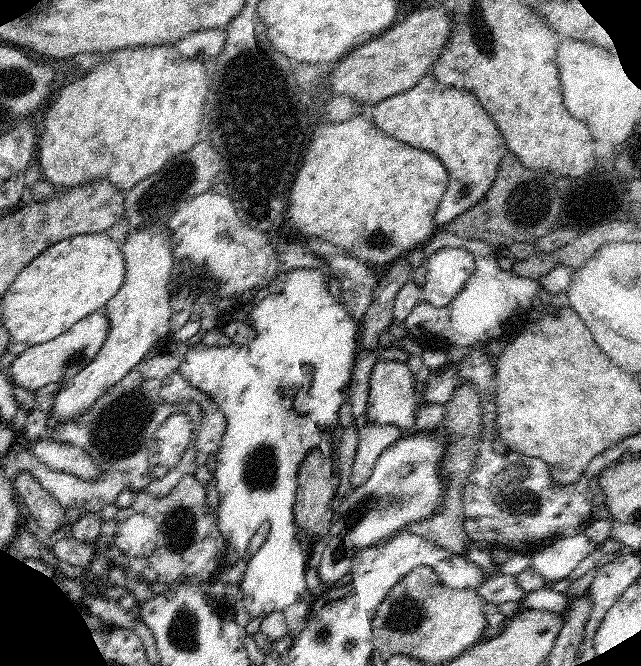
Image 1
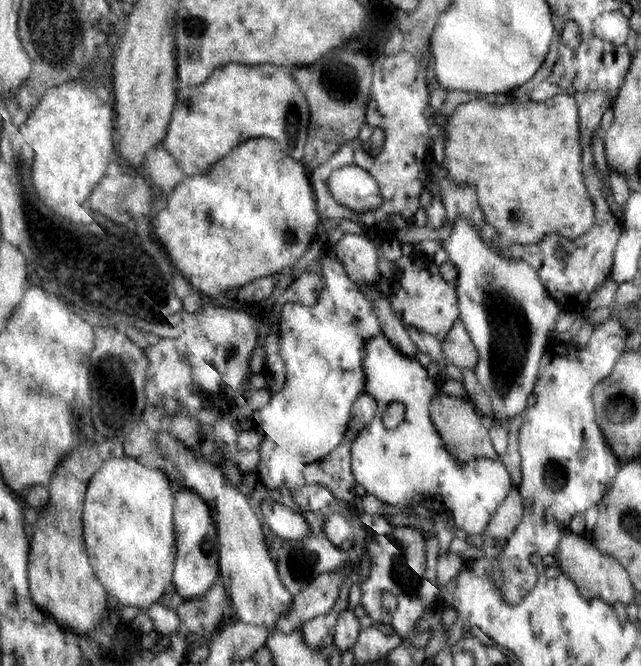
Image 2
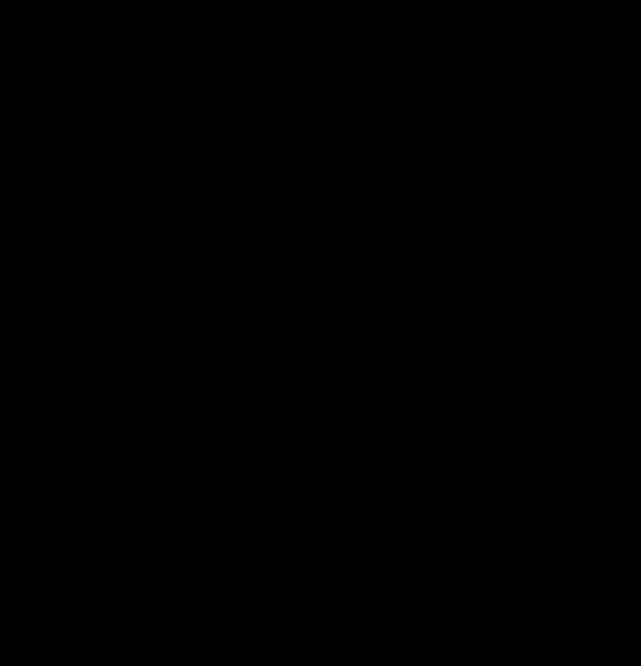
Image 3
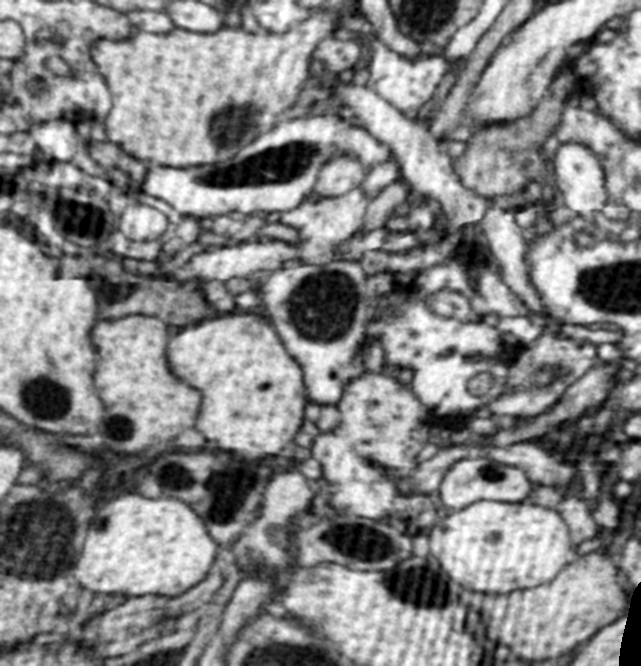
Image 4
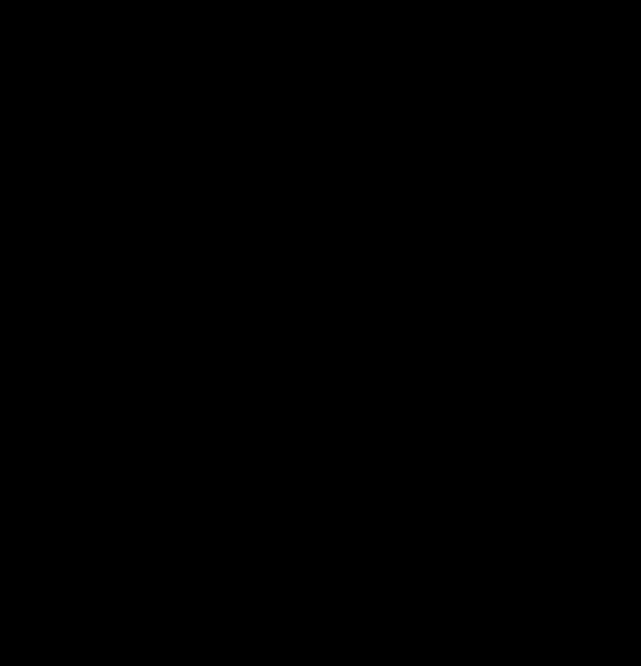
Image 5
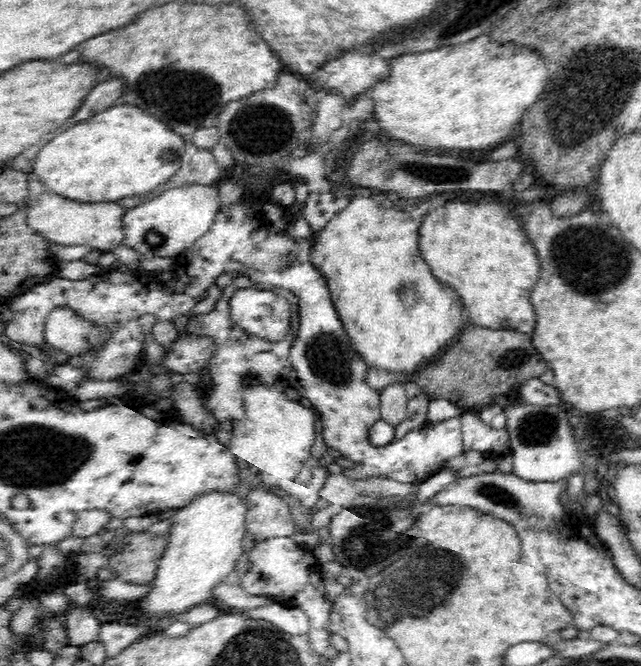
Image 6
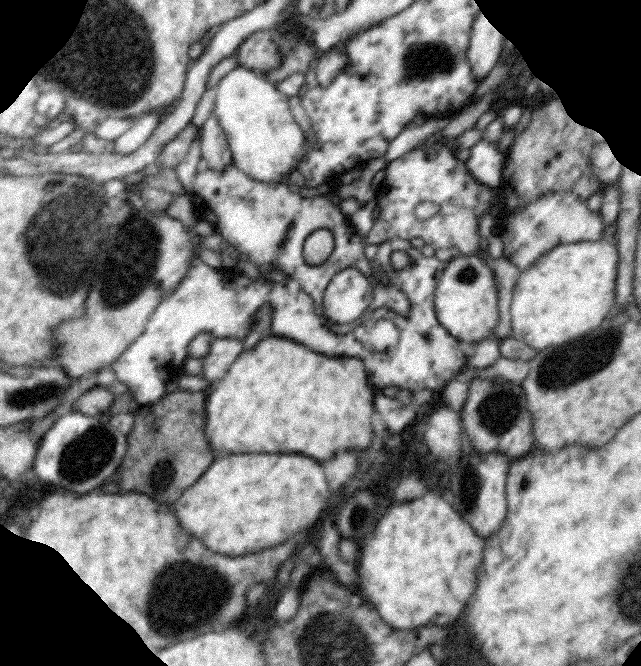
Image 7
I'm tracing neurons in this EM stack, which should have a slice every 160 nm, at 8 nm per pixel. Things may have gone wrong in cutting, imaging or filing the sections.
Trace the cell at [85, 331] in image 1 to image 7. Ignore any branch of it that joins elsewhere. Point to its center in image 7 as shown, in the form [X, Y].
[464, 305]

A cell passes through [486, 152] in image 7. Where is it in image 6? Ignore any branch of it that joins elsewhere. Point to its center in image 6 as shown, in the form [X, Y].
[62, 329]

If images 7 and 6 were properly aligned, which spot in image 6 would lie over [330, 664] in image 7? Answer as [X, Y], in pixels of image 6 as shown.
[593, 100]

